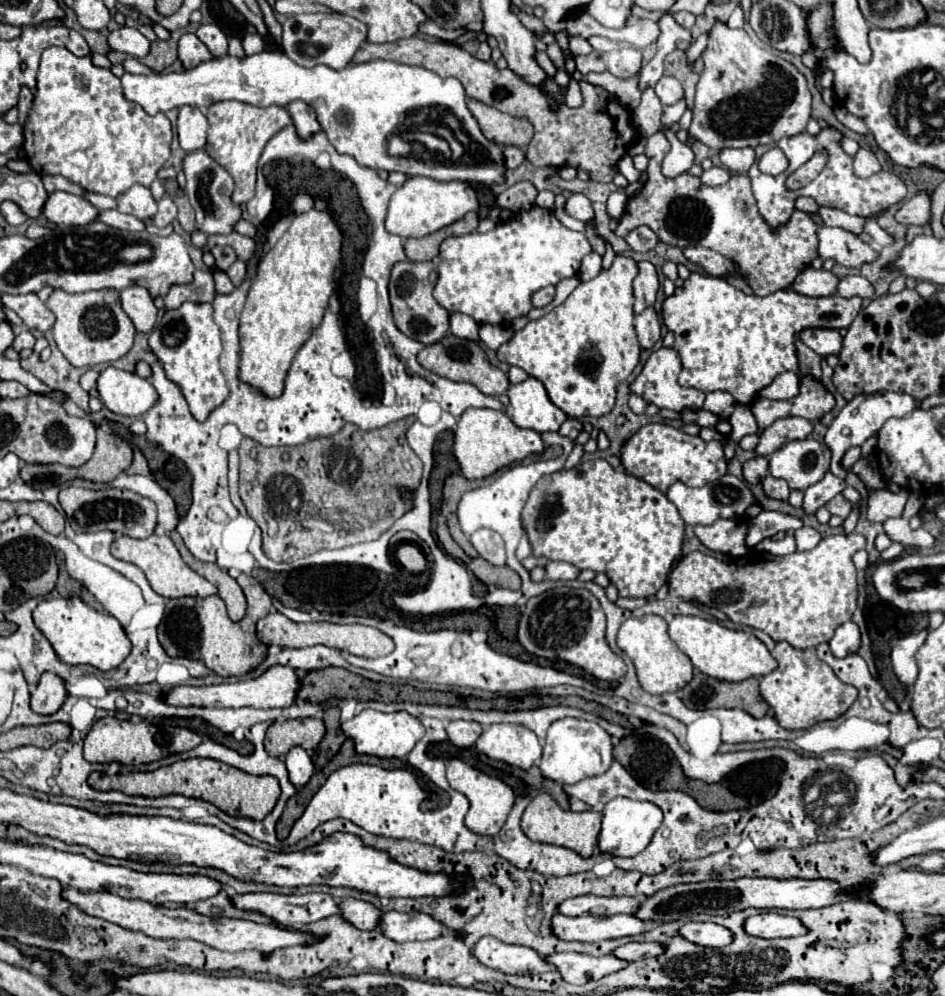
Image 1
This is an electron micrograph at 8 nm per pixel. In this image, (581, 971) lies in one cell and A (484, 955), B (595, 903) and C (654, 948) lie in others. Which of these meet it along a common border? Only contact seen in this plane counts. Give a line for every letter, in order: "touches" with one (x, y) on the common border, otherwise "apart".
A: touches (549, 963)
B: apart
C: touches (619, 958)

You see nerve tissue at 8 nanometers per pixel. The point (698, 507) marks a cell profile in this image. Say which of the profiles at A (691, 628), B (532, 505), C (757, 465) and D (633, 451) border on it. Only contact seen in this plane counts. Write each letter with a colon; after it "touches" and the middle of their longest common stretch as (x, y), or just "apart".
A: apart
B: touches (676, 508)
C: touches (747, 482)
D: touches (693, 486)

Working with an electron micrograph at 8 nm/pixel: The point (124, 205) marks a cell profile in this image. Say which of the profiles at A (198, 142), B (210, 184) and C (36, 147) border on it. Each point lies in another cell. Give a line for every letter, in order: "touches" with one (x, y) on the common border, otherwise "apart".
A: apart
B: apart
C: touches (131, 186)

